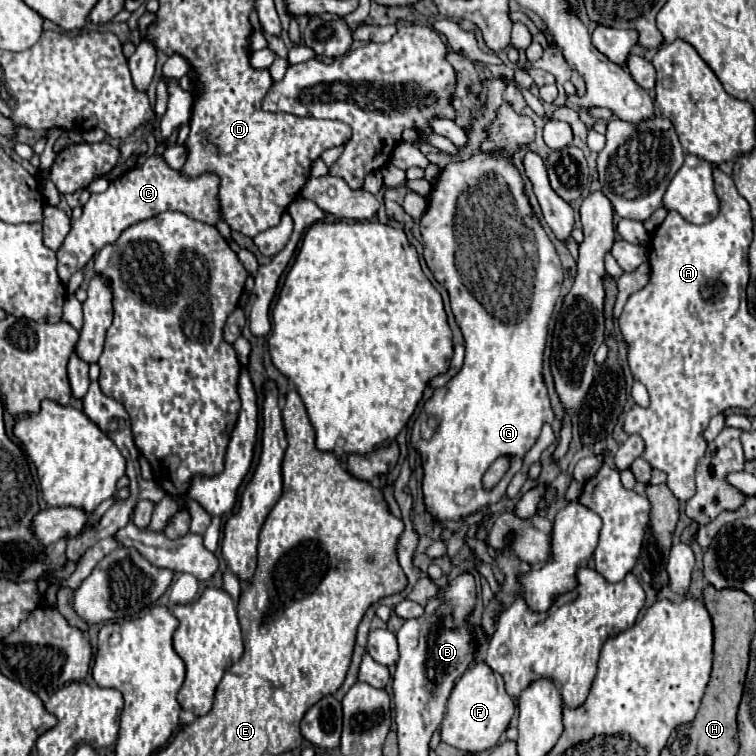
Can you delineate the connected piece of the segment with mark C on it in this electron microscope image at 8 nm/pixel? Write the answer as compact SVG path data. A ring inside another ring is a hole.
M150 156L142 166L132 168L118 180L110 182L108 190L102 194L90 194L90 200L82 206L80 220L72 222L72 230L68 232L66 240L62 242L62 248L56 250L58 266L56 272L62 282L68 282L68 278L82 270L86 262L106 244L114 244L122 230L128 226L154 218L160 212L172 210L182 212L188 218L200 220L204 224L216 224L220 220L220 204L218 204L218 188L220 178L214 174L202 174L198 178L186 178L182 172L170 168L164 160L164 156Z

